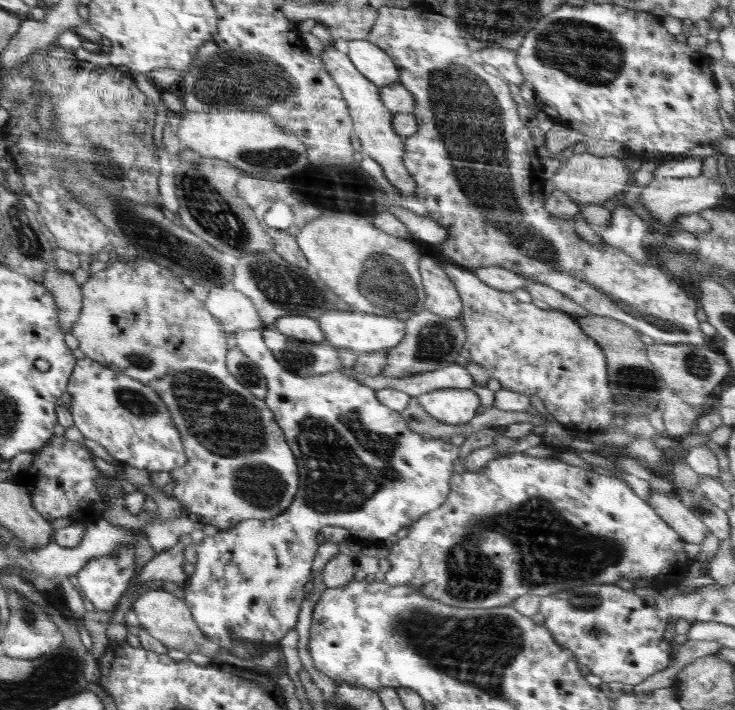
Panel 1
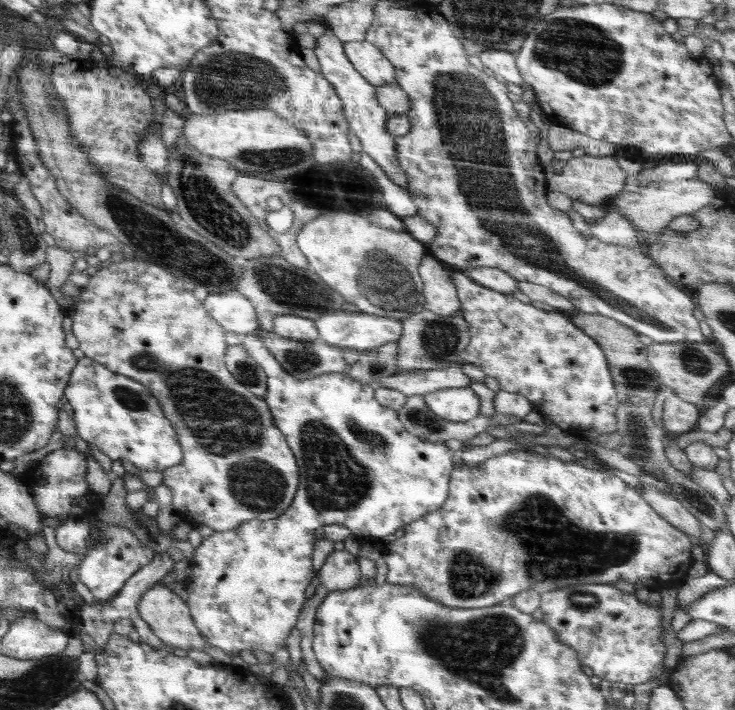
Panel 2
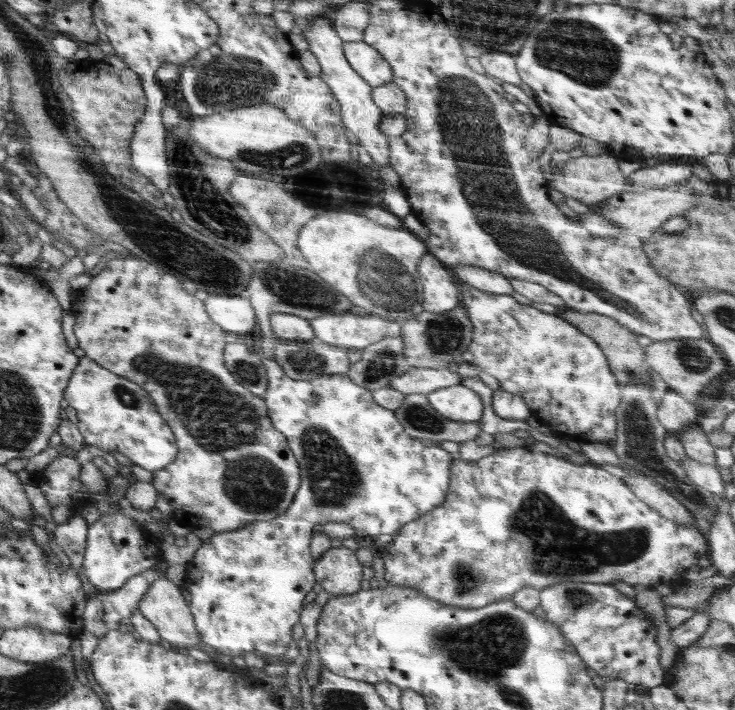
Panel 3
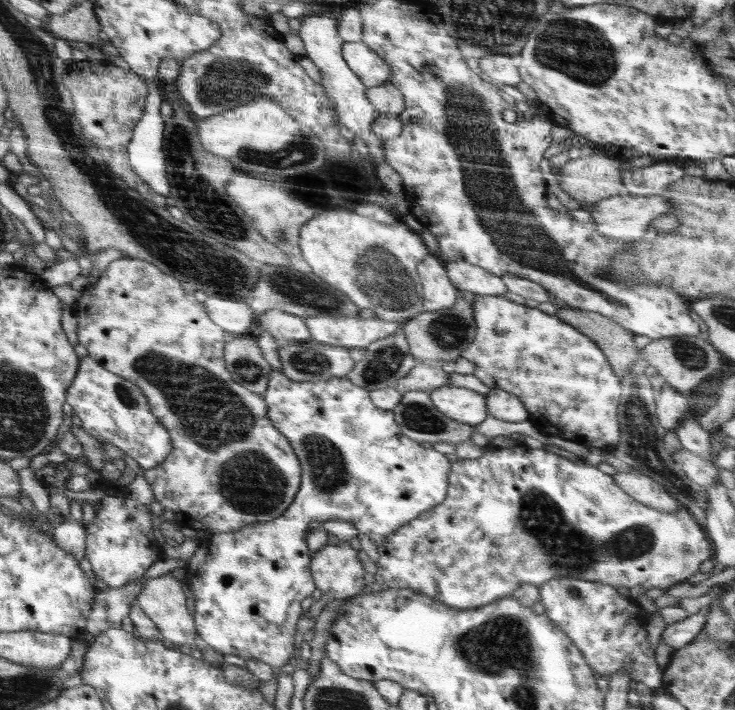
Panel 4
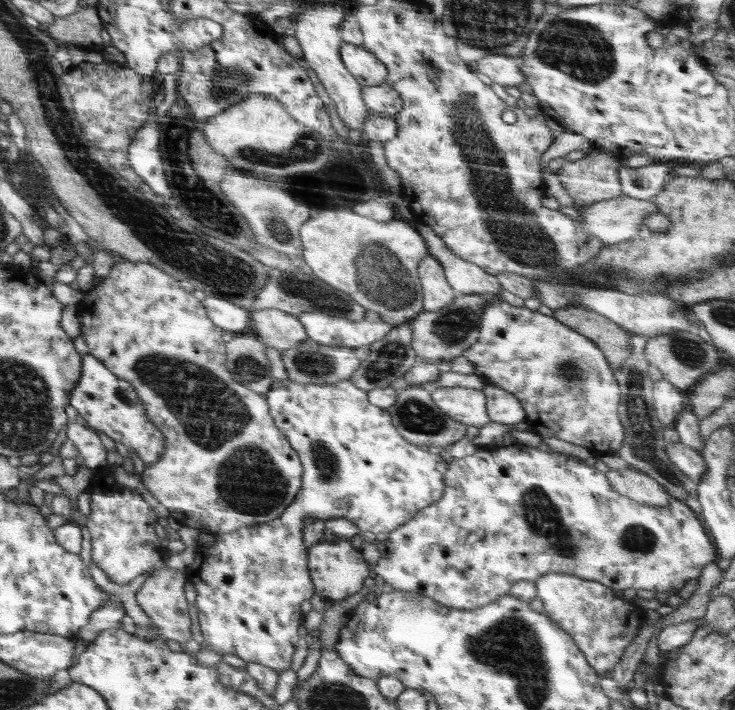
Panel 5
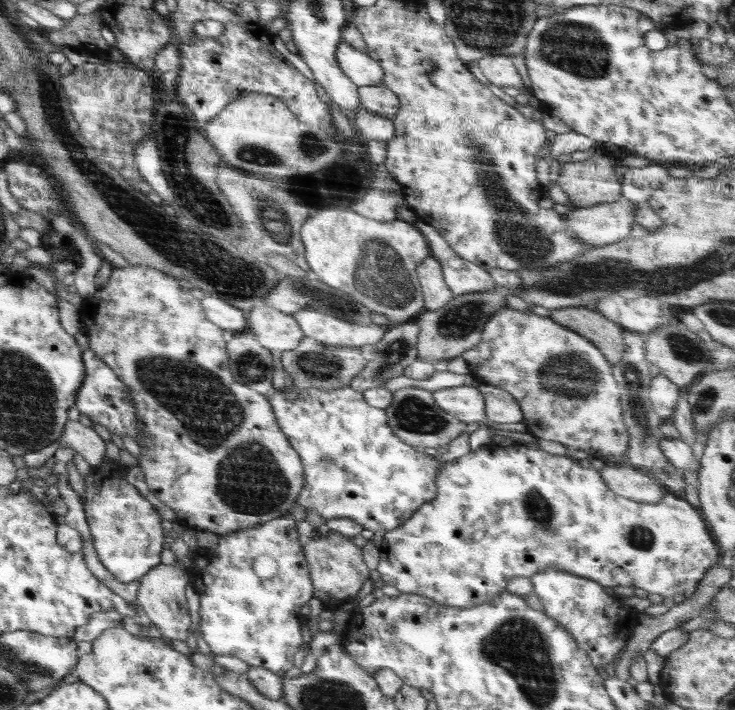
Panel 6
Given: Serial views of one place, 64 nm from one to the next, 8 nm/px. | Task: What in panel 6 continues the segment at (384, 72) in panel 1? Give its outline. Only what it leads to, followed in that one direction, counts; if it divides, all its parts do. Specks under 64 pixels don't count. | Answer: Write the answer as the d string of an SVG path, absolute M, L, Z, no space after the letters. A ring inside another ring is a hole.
M344 42L337 46L336 60L342 72L358 87L380 85L384 71L369 54Z

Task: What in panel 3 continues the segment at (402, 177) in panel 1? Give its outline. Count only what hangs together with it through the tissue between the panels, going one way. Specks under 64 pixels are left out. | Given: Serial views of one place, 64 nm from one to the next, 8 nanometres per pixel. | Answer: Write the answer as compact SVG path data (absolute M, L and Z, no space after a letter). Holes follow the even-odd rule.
M318 17L311 21L311 26L302 34L308 41L308 50L316 56L321 68L320 78L326 86L333 92L334 98L339 102L341 108L341 119L346 130L351 130L358 138L359 144L366 149L366 152L373 158L376 167L389 166L390 157L390 137L382 134L378 130L382 117L385 116L383 110L378 108L371 99L370 86L346 60L343 51L343 40L336 34L335 28L329 17Z

